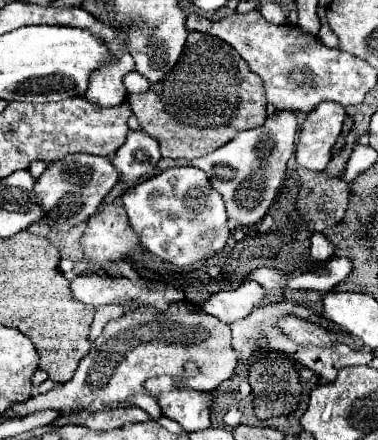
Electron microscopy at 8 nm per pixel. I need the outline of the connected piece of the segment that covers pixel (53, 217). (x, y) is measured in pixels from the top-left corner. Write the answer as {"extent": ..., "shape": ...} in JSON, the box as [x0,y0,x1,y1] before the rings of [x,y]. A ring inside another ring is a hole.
{"extent":[34,154,118,234],"shape":[[[66,154],[62,160],[52,162],[34,184],[34,194],[40,198],[40,208],[44,210],[42,222],[46,222],[54,232],[64,234],[80,222],[86,222],[100,206],[102,198],[118,182],[118,172],[104,156],[92,154]]]}

